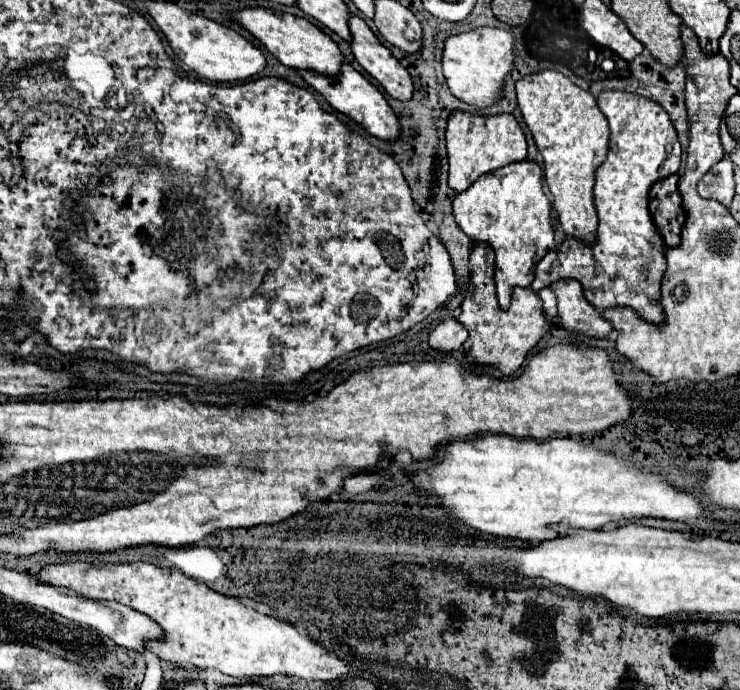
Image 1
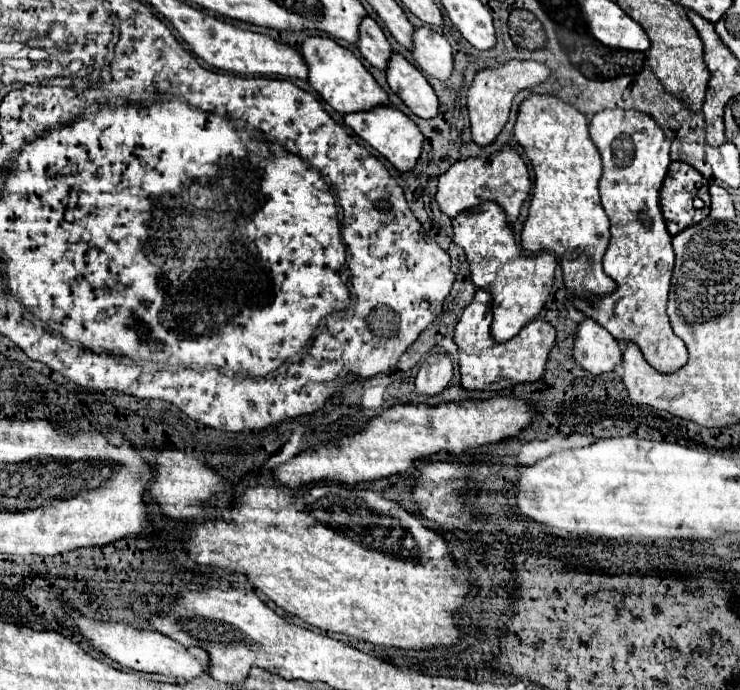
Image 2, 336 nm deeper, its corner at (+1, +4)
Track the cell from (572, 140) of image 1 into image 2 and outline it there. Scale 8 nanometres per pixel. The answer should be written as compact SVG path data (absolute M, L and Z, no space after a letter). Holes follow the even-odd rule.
M530 97L520 105L514 141L528 155L534 169L534 193L522 229L522 249L554 253L564 271L564 287L572 297L594 301L614 291L616 283L602 271L602 257L610 241L610 223L600 205L598 179L602 161L588 133L588 119L556 97Z

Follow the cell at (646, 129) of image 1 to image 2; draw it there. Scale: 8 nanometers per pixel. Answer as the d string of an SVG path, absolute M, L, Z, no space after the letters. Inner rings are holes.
M606 109L592 117L590 121L590 139L594 141L596 149L602 157L604 173L600 177L600 197L602 207L610 219L612 239L604 257L604 271L608 277L616 281L616 291L598 299L598 303L588 303L584 299L572 299L574 307L580 309L586 317L594 319L602 325L614 339L624 343L636 343L642 349L644 359L660 373L674 373L688 361L688 351L682 339L678 339L670 327L666 315L668 303L668 287L674 267L674 251L672 251L672 237L666 231L664 215L660 211L660 187L666 177L670 165L670 141L662 135L662 129L640 111L624 111L624 109Z

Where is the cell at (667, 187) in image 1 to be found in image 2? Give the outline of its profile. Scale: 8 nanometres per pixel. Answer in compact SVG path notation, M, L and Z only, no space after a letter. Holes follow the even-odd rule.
M682 161L670 163L668 175L660 189L660 209L664 213L670 235L676 235L682 229L708 217L708 211L710 211L708 187L710 187L708 181L702 179L702 175L688 163L682 163ZM694 197L700 197L706 203L704 209L692 207Z

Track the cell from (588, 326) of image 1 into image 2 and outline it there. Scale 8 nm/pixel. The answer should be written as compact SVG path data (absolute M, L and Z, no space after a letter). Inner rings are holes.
M586 319L578 325L574 341L574 359L592 375L612 373L622 363L620 343L594 319Z

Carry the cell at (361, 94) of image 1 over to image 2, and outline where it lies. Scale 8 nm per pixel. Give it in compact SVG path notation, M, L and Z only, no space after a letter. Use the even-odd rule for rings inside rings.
M376 107L364 113L352 113L344 117L346 125L354 129L354 133L358 137L362 137L368 145L372 145L382 157L386 157L398 171L410 171L414 169L420 153L422 153L422 141L424 135L420 133L420 129L416 127L416 123L404 115L402 111L398 111L396 107Z

